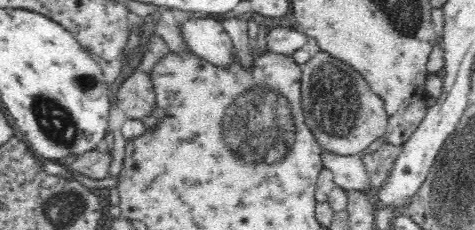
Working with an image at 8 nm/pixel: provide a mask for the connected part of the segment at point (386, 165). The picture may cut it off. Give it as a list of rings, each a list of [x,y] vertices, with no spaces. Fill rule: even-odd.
[[[383,143],[375,152],[361,155],[361,159],[370,173],[371,186],[377,190],[387,181],[393,162],[402,151],[402,145]]]

